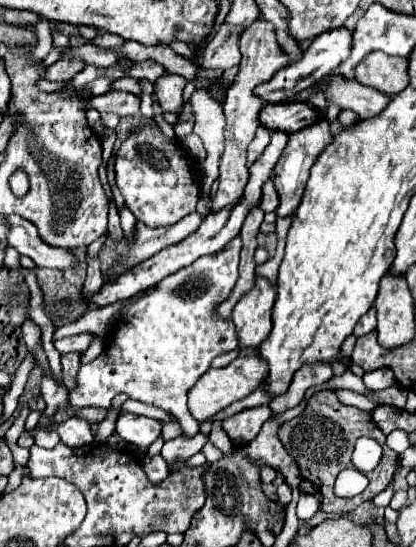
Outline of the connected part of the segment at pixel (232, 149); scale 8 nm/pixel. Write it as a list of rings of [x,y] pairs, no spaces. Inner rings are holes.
[[[259,16],[251,26],[245,28],[245,32],[241,34],[241,54],[243,60],[239,64],[239,72],[235,82],[229,86],[227,96],[225,96],[225,118],[227,118],[227,128],[225,128],[225,152],[221,156],[221,166],[219,166],[219,190],[213,196],[213,204],[211,210],[223,210],[225,206],[233,206],[243,198],[243,190],[247,186],[249,180],[249,170],[247,170],[247,146],[253,140],[255,130],[259,128],[257,124],[257,114],[261,112],[263,102],[257,102],[257,98],[253,98],[253,90],[255,86],[259,86],[261,82],[269,82],[269,78],[283,66],[289,64],[289,56],[283,52],[283,48],[277,42],[275,36],[275,26],[271,22],[267,22],[263,16]]]

